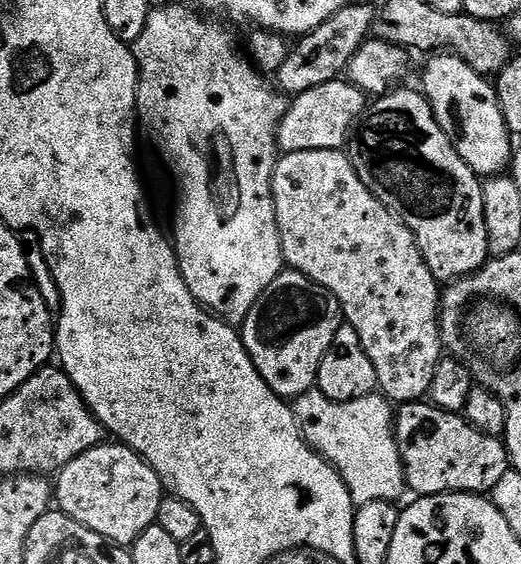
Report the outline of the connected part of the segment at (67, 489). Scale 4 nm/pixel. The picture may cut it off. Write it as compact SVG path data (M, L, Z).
M104 443L77 455L73 463L59 470L57 480L53 497L62 513L77 519L89 531L97 531L97 535L105 535L105 539L128 547L155 524L157 507L161 507L165 496L153 467L122 443Z

